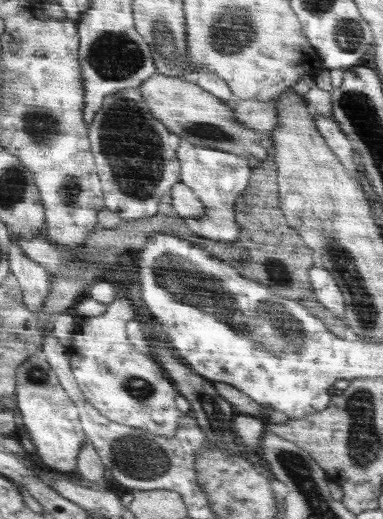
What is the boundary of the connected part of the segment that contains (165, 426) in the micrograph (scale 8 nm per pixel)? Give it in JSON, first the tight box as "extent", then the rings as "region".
{"extent":[67,286,184,437],"region":[[[122,286],[122,292],[108,305],[108,310],[104,314],[77,321],[78,326],[75,328],[73,343],[67,354],[70,368],[73,368],[75,379],[82,388],[86,400],[93,404],[102,416],[131,428],[142,428],[150,434],[174,437],[178,430],[178,422],[184,414],[180,414],[180,410],[176,408],[176,402],[174,402],[176,390],[172,382],[164,376],[160,365],[152,356],[140,354],[126,338],[126,322],[132,320],[136,314],[136,307],[128,296],[128,288]]]}

